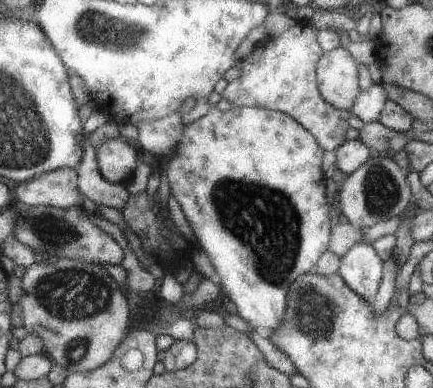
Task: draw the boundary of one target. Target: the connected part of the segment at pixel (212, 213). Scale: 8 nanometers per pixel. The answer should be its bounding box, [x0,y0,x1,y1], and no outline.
[162,106,329,336]

